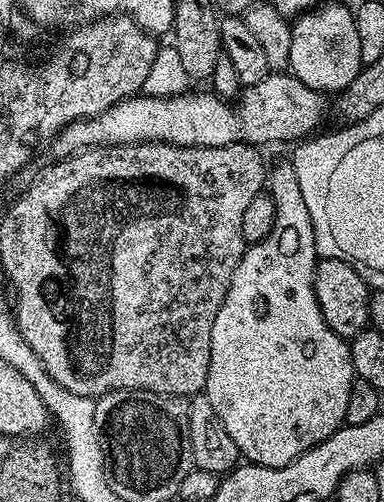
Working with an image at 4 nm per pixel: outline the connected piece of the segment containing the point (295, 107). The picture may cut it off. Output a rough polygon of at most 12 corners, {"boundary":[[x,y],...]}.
{"boundary":[[290,73],[243,87],[123,99],[53,140],[122,143],[303,141],[329,103]]}

